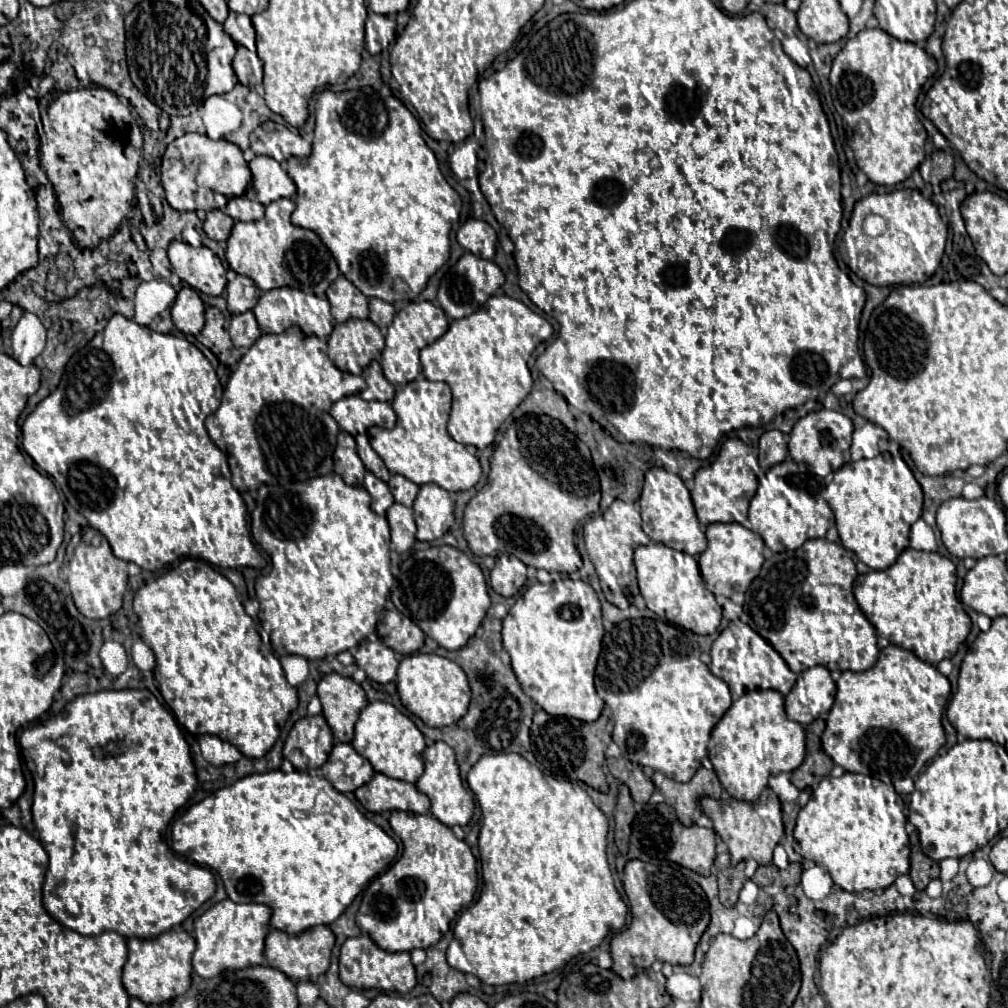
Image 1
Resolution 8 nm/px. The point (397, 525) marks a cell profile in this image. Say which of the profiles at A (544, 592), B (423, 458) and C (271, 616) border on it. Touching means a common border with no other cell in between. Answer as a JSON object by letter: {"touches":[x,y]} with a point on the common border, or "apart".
{"A":"apart","B":"apart","C":{"touches":[390,534]}}

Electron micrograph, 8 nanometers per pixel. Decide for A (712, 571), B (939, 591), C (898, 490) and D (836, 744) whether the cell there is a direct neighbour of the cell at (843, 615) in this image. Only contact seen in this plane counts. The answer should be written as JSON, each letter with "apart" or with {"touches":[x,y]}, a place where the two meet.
{"A":{"touches":[758,574]},"B":{"touches":[861,609]},"C":{"touches":[848,550]},"D":{"touches":[861,670]}}

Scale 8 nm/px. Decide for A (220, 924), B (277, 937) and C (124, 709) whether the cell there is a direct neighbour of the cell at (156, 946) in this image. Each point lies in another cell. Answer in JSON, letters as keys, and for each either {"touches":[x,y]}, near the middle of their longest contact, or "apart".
{"A":{"touches":[192,952]},"B":"apart","C":{"touches":[153,936]}}

